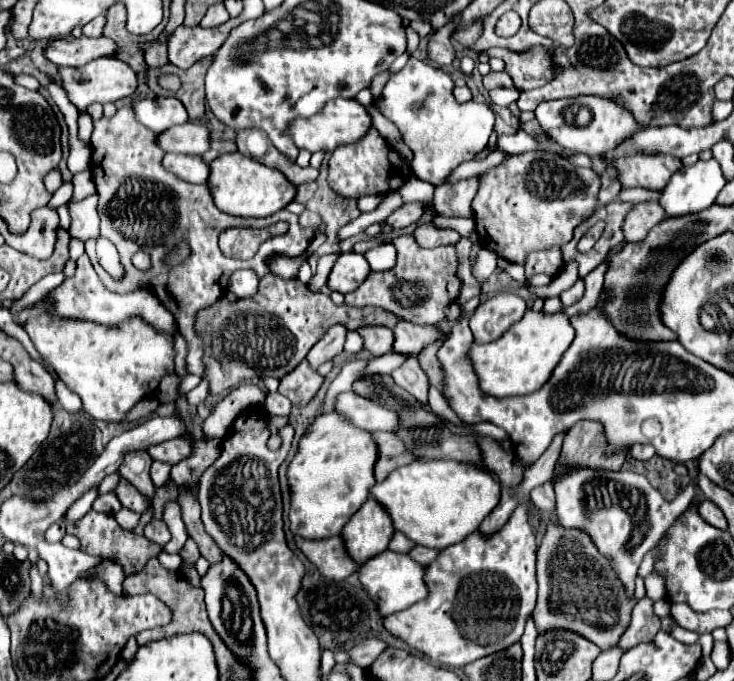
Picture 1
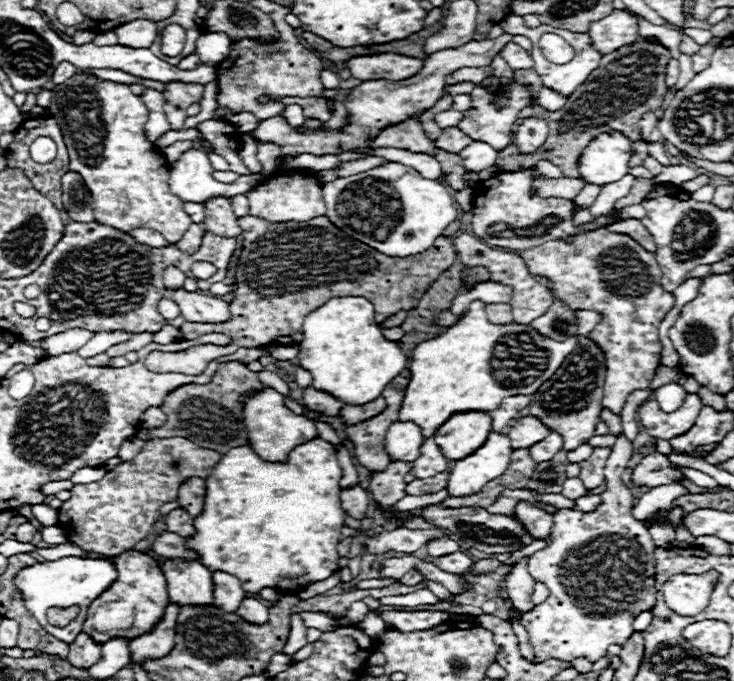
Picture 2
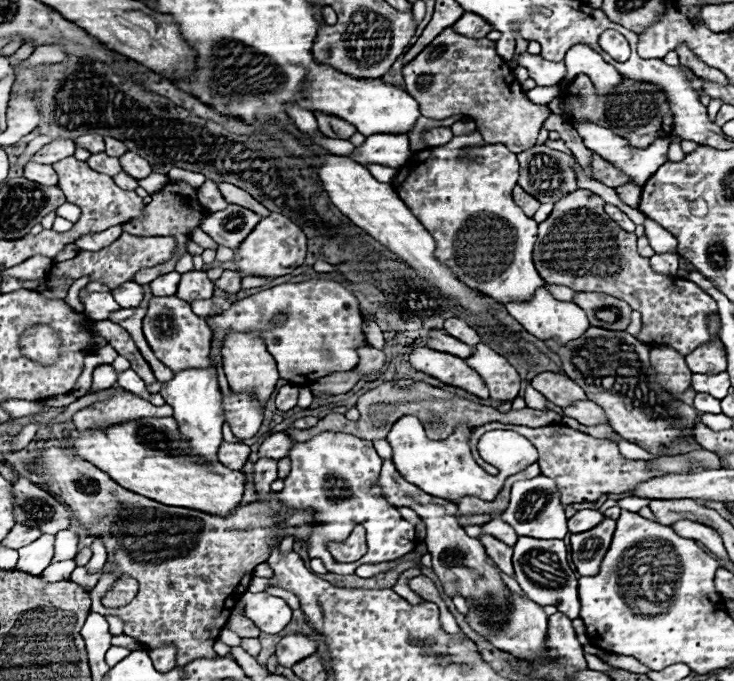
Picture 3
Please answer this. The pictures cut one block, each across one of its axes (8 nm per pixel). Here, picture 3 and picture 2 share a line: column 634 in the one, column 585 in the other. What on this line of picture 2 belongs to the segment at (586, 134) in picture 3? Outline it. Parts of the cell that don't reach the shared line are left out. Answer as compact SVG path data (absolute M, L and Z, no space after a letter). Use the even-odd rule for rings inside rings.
M620 132L602 134L596 136L588 148L584 148L582 156L578 158L578 172L586 184L610 184L628 174L628 158L632 154L634 152L630 150L630 140L626 136L620 136Z

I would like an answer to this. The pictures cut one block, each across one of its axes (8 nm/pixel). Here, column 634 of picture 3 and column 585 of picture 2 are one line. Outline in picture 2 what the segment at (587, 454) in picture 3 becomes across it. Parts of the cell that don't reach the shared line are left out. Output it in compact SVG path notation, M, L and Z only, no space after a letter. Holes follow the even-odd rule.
M594 448L592 456L584 462L580 462L580 480L586 484L586 488L596 488L604 482L604 466L610 456L610 448Z

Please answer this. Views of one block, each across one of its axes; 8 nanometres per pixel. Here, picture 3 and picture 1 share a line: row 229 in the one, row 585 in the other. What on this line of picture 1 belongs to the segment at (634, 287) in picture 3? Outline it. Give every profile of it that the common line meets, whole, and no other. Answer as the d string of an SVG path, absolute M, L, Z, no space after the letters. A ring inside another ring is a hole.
M548 526L538 548L536 574L538 604L534 608L534 622L540 632L552 628L574 630L584 638L590 638L602 650L618 642L630 622L636 600L626 600L622 584L588 534L562 526Z

